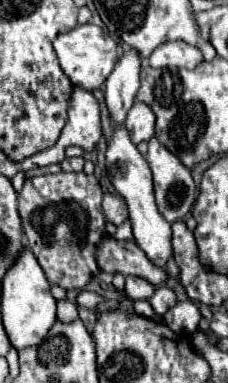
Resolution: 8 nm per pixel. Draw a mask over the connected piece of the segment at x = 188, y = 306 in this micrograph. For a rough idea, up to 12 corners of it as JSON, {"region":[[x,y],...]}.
{"region":[[180,301],[164,313],[176,333],[194,333],[200,311],[192,301]]}

